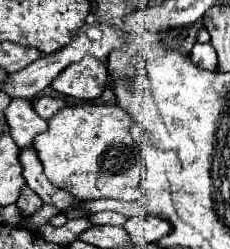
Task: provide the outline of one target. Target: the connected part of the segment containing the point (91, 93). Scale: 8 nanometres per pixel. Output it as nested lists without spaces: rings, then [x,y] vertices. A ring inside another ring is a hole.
[[[86,57],[76,65],[68,65],[54,81],[52,87],[68,97],[94,101],[102,95],[108,85],[108,69],[106,63],[96,61],[94,57]]]

